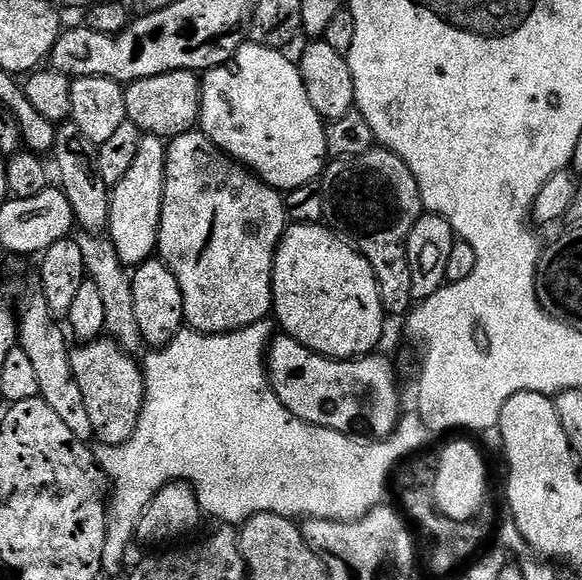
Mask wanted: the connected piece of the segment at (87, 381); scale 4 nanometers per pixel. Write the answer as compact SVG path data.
M107 336L76 347L71 350L71 367L77 384L81 384L81 396L85 396L85 408L89 408L89 420L93 420L94 441L100 446L125 444L137 428L143 407L142 365Z

